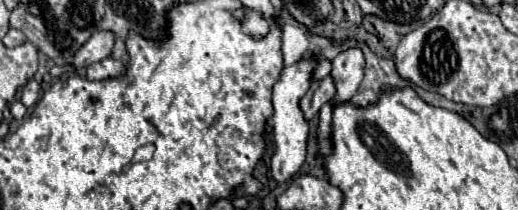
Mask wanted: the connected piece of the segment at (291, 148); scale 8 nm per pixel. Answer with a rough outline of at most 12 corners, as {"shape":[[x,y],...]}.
{"shape":[[299,60],[273,86],[271,174],[291,180],[305,162],[309,126],[299,100],[315,60]]}

